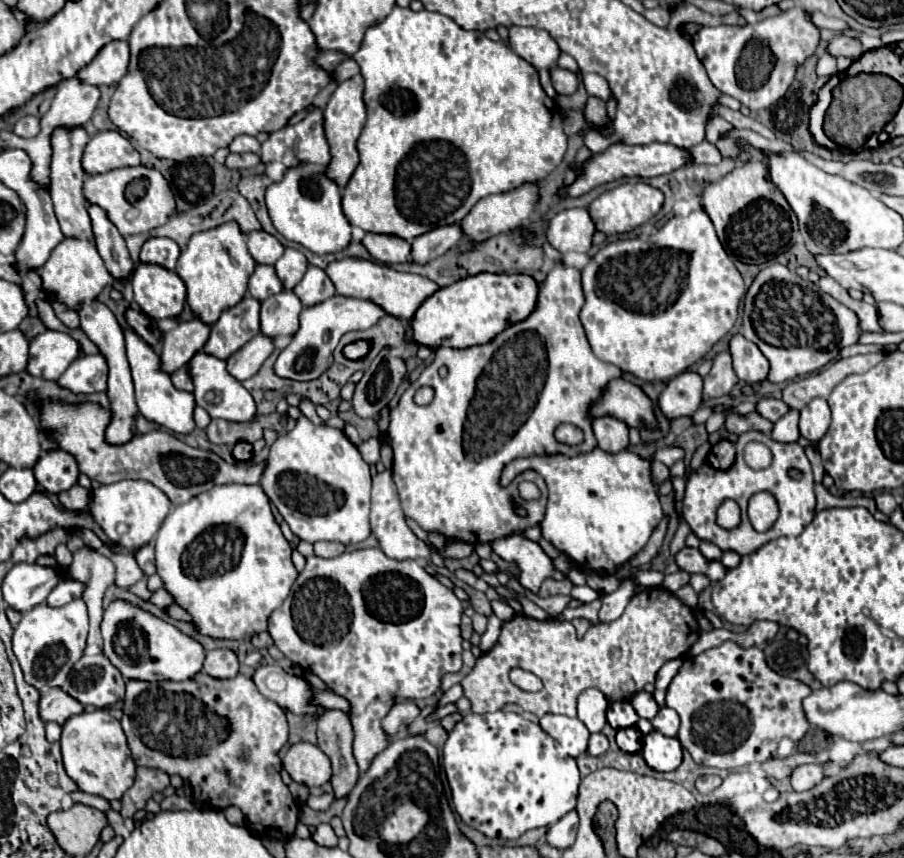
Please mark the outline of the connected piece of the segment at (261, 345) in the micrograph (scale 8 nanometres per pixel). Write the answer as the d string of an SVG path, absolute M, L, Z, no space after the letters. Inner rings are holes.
M257 333L249 343L245 343L245 347L241 347L237 353L233 353L229 359L227 359L227 371L239 379L239 381L245 381L249 377L253 377L263 361L275 351L275 345L273 345L273 339L269 339L267 335L261 335Z

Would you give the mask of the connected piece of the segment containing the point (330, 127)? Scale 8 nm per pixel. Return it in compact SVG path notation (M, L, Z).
M355 75L343 83L339 83L339 87L335 89L335 93L331 95L327 107L325 107L325 135L331 147L331 165L327 175L343 189L347 185L347 181L351 179L357 163L359 163L359 151L357 151L357 139L365 127L365 119L367 119L367 107L363 101L363 91L365 91L365 81L361 75Z

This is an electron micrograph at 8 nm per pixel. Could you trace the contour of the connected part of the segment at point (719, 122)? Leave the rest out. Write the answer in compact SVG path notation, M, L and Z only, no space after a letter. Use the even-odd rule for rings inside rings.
M711 113L709 119L707 119L707 127L705 127L705 131L707 131L707 141L709 141L709 143L717 143L717 139L721 137L721 133L725 133L725 131L729 131L729 129L731 129L731 125L729 125L723 117Z

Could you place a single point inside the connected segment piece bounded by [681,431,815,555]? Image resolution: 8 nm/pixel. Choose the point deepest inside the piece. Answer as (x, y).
(706, 488)

